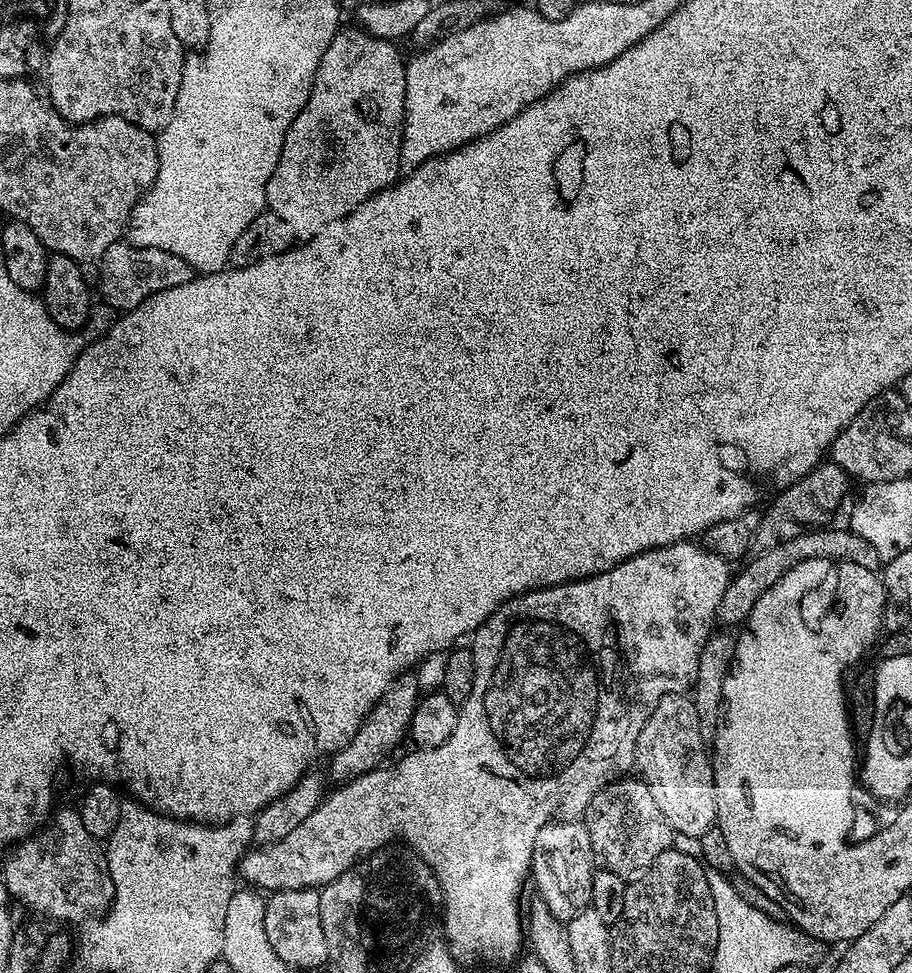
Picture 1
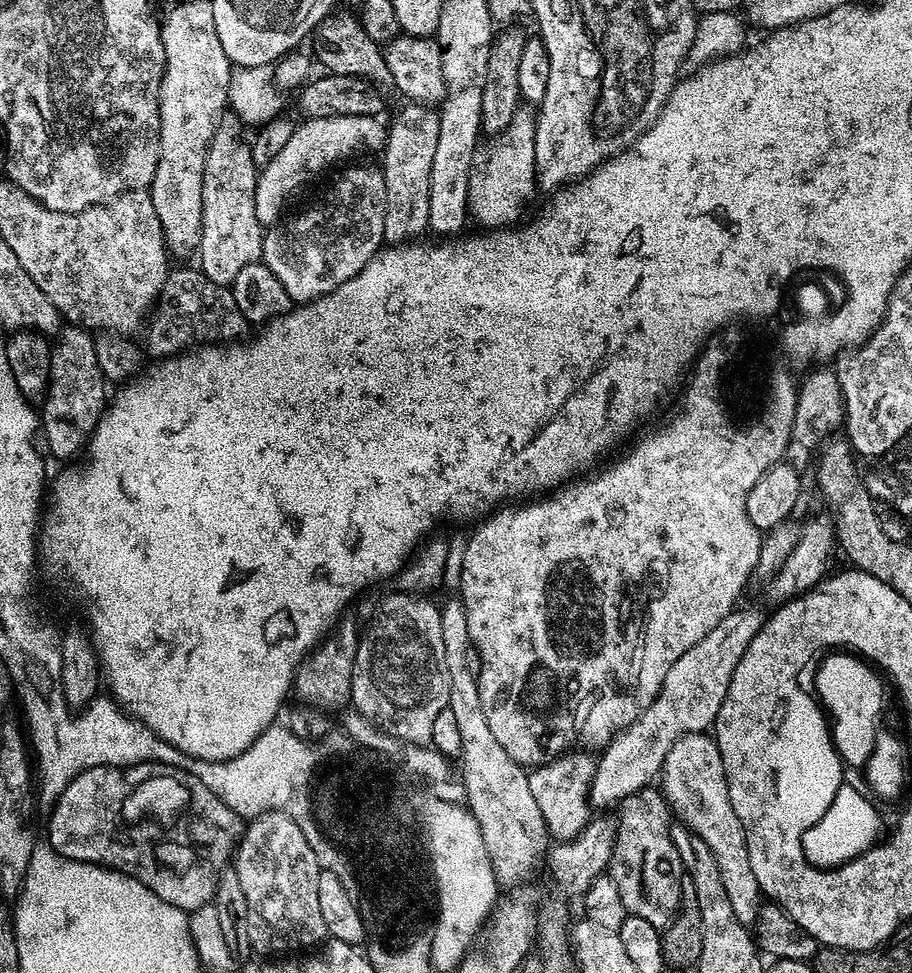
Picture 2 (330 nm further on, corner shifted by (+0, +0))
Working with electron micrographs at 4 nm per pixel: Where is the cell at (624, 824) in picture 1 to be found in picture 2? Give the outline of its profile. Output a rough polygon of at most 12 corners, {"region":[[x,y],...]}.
{"region":[[620,801],[606,874],[627,915],[663,930],[686,876],[668,803]]}

